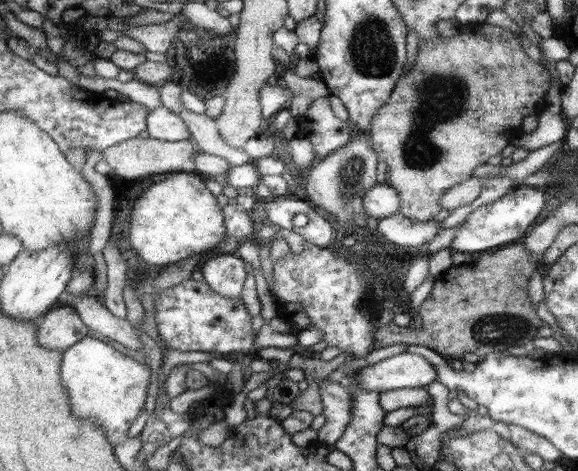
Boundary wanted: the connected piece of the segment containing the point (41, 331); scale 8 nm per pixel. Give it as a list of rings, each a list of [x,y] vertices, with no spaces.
[[[57,304],[43,317],[37,318],[37,339],[50,350],[62,350],[78,343],[89,332],[76,310],[66,304]]]

